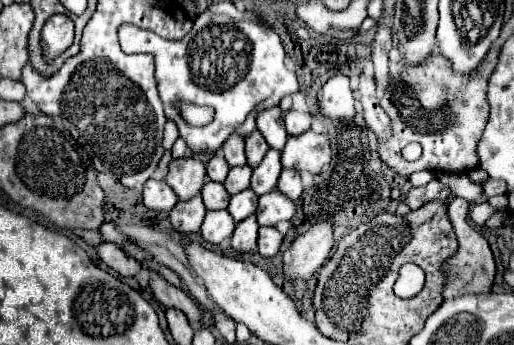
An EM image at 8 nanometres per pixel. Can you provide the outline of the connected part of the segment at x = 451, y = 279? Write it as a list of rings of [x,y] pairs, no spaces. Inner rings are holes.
[[[452,198],[452,202],[448,204],[448,216],[450,216],[450,222],[454,226],[454,232],[458,236],[458,252],[444,264],[444,270],[448,274],[446,288],[444,288],[444,298],[456,298],[456,296],[468,294],[468,292],[472,292],[472,294],[490,292],[492,282],[494,282],[496,264],[494,264],[494,256],[492,256],[490,244],[468,222],[468,208],[470,208],[470,204],[464,198]]]

